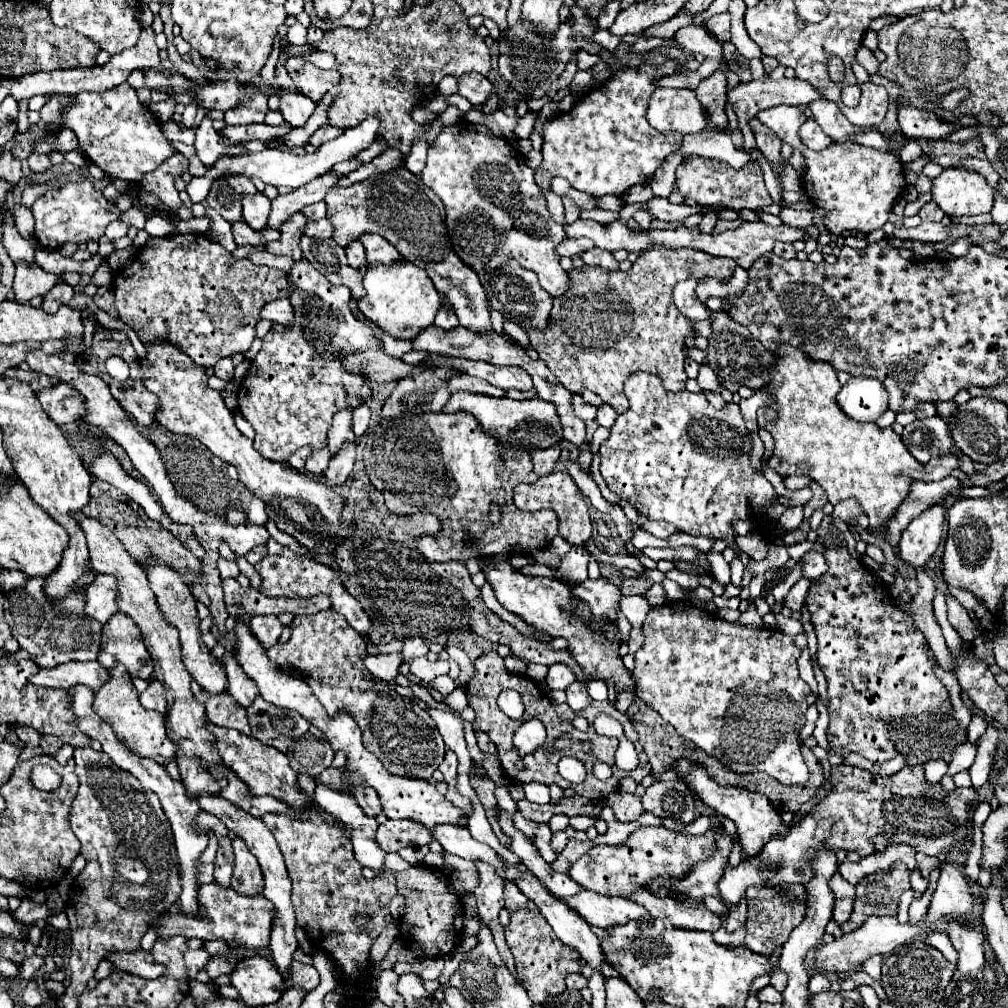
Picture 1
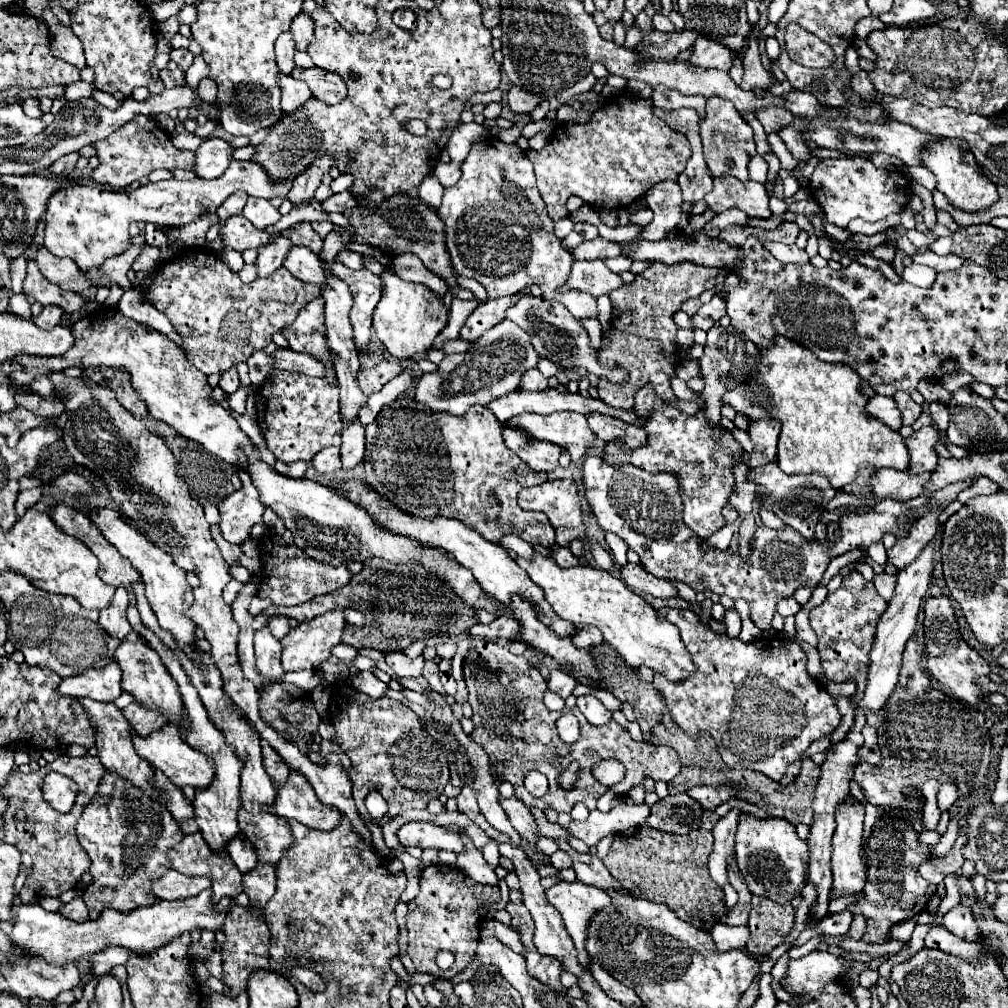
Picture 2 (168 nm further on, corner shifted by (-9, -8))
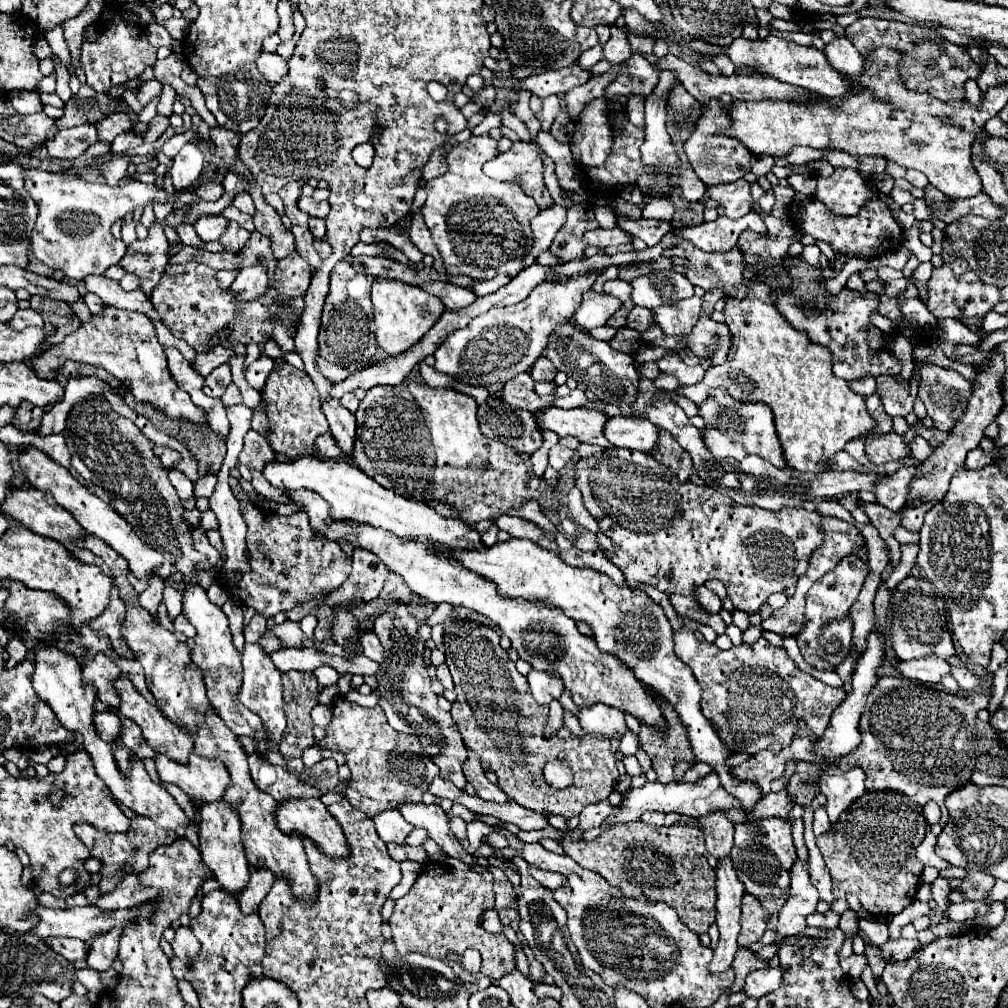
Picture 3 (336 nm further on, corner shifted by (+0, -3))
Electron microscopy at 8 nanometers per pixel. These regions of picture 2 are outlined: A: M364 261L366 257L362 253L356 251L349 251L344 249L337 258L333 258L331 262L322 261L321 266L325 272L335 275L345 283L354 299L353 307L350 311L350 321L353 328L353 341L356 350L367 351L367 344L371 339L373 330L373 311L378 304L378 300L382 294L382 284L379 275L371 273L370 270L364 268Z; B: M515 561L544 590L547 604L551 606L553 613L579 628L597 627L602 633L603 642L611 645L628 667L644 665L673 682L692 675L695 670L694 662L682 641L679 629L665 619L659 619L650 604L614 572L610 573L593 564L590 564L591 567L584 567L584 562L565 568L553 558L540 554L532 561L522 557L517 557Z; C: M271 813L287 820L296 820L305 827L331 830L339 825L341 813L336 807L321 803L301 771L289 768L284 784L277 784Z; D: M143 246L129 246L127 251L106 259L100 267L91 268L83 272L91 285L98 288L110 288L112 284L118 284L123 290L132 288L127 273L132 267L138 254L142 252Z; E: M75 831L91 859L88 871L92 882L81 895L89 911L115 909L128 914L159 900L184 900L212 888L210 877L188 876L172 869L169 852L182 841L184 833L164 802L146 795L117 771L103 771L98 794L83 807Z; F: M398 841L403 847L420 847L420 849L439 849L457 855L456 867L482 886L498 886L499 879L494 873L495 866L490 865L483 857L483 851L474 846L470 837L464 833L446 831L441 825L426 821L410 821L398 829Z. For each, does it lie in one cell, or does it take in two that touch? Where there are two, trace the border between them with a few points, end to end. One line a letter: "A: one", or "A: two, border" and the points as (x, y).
A: two, border (336, 259), (350, 268), (364, 268)
B: one
C: one
D: one
E: two, border (171, 869), (152, 885), (151, 889), (159, 899)
F: two, border (461, 833), (460, 839), (465, 850), (457, 855)

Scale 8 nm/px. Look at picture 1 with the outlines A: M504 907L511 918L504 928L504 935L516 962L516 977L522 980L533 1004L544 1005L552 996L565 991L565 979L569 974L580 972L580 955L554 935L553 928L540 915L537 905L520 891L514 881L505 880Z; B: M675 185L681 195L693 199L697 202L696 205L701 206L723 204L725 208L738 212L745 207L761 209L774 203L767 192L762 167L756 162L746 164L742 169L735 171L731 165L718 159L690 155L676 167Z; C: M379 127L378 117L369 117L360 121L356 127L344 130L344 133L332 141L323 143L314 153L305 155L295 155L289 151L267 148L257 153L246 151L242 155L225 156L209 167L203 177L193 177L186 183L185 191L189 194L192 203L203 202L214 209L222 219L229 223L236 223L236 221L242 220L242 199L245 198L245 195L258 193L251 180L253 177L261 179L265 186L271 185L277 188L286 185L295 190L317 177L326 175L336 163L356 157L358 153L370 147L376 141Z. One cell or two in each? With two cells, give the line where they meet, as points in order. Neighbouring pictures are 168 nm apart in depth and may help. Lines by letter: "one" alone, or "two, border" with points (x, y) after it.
A: one
B: one
C: two, border (250, 179), (243, 174), (225, 174), (220, 176), (211, 185), (205, 197), (205, 202)

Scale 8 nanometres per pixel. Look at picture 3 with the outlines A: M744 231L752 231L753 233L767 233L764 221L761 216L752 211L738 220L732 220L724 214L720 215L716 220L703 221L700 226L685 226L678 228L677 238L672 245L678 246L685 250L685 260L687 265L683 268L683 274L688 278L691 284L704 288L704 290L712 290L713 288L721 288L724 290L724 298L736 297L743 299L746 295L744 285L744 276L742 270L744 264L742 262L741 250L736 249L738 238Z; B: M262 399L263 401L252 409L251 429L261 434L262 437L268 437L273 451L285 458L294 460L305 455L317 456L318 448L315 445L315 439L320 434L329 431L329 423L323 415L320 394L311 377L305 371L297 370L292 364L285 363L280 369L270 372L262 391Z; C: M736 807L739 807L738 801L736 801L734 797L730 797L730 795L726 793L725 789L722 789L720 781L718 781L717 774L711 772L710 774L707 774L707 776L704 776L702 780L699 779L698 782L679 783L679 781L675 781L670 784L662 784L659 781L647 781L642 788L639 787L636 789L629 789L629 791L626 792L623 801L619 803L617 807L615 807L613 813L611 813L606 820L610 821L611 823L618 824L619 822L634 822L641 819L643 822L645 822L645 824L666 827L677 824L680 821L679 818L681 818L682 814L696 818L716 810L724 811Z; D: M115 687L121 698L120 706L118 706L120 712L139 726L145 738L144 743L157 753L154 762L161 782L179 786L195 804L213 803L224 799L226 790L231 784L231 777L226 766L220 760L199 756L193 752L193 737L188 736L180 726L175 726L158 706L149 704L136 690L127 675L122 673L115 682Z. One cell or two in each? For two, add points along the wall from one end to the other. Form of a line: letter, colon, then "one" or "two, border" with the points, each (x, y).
A: two, border (679, 236), (682, 235), (700, 249), (710, 252), (724, 252), (735, 247)
B: two, border (264, 400), (265, 413), (269, 423), (268, 436)
C: two, border (680, 815), (673, 811), (647, 810), (640, 818)
D: two, border (191, 750), (186, 764), (178, 764), (175, 761), (169, 760), (161, 753), (157, 753)

